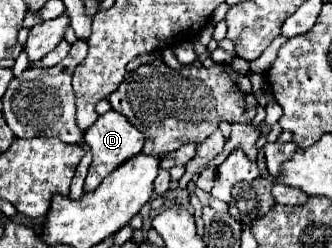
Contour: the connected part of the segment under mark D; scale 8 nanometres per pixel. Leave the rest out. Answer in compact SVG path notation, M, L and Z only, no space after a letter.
M110 110L102 116L98 116L98 120L86 130L84 134L86 138L86 144L90 146L92 154L94 154L94 160L90 164L90 170L88 170L88 176L86 176L86 182L84 182L84 190L86 192L92 192L100 186L100 182L110 174L114 172L114 168L118 168L120 164L124 164L126 160L134 158L138 152L142 152L142 146L144 146L144 136L142 132L138 132L122 114Z

